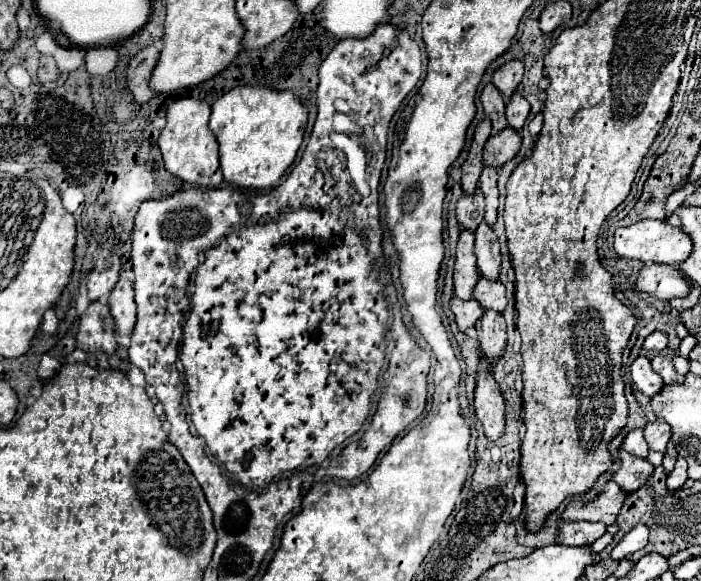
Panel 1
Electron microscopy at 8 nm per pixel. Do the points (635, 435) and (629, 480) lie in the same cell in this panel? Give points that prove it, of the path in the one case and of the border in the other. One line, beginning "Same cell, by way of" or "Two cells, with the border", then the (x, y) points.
Two cells, with the border (621, 449), (624, 449), (631, 455), (639, 456), (646, 459)

